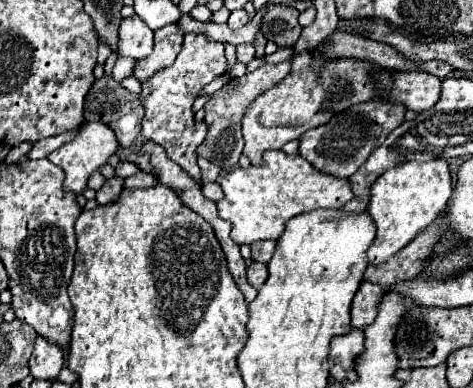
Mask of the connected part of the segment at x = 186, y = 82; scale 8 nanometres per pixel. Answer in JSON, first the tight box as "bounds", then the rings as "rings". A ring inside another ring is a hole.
{"bounds":[115,33,227,183],"rings":[[[203,33],[185,34],[183,49],[177,55],[177,59],[173,61],[173,65],[157,71],[153,77],[149,77],[147,81],[141,83],[139,101],[145,109],[143,121],[141,121],[141,133],[135,139],[135,145],[131,145],[127,149],[123,145],[119,145],[115,155],[121,161],[131,161],[141,171],[157,177],[157,171],[151,165],[149,155],[141,153],[143,145],[147,141],[153,141],[153,143],[161,145],[165,149],[167,157],[171,161],[175,161],[195,183],[201,183],[201,169],[197,165],[197,147],[203,143],[207,129],[203,123],[195,121],[195,113],[191,107],[193,107],[193,101],[199,97],[201,89],[207,83],[211,83],[215,77],[221,77],[227,71],[227,59],[225,59],[223,49],[225,49],[223,43],[217,43]]]}

